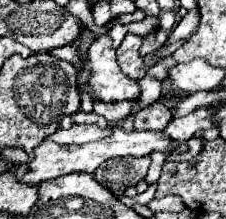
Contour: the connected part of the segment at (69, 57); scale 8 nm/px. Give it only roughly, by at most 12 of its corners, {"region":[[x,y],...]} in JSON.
{"region":[[67,45],[48,53],[68,61],[77,69],[82,67],[75,47]]}

